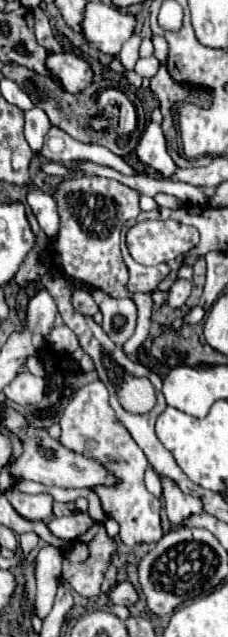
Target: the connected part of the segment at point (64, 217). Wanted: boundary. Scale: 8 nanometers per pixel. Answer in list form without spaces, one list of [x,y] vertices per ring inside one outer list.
[[[82,175],[58,185],[56,203],[60,213],[60,233],[50,243],[54,251],[54,265],[74,281],[88,283],[112,297],[130,297],[138,307],[138,325],[134,335],[122,345],[126,355],[134,355],[148,337],[152,317],[152,297],[144,293],[130,293],[126,289],[128,269],[120,255],[120,229],[128,219],[136,219],[140,213],[138,193],[120,181],[106,177]]]

